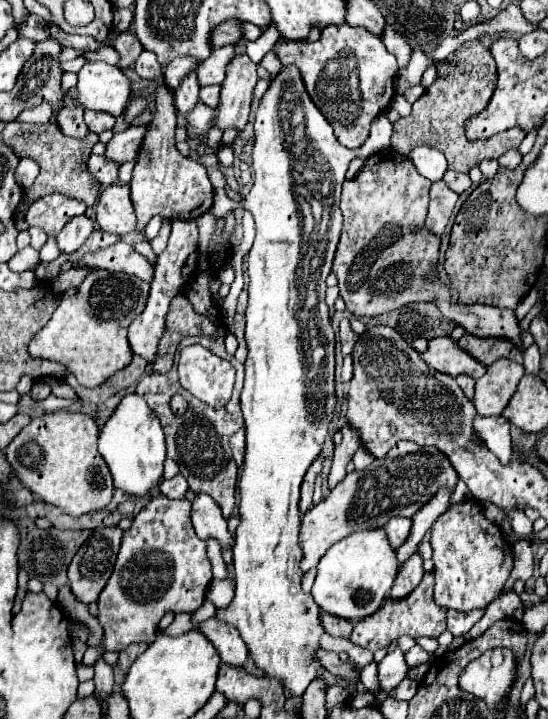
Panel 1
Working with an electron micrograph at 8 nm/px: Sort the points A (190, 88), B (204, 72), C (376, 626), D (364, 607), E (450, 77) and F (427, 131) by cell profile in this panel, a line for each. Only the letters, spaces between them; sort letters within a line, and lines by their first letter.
A
B
C
D
E F

